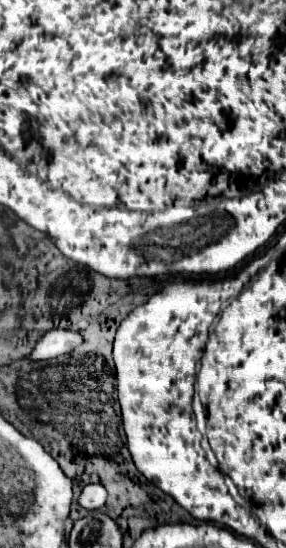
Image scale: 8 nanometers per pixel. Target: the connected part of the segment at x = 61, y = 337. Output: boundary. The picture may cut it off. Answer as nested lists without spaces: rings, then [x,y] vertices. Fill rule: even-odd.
[[[50,330],[46,332],[34,346],[32,354],[26,356],[28,360],[50,360],[58,358],[62,354],[72,352],[76,346],[82,344],[82,336],[78,332],[68,332],[68,330]]]

